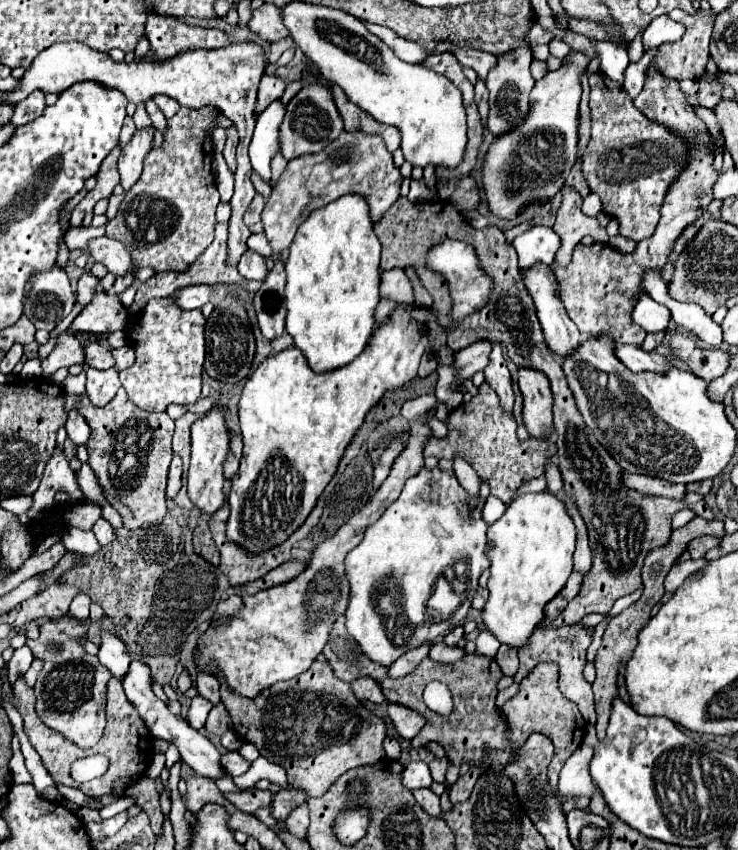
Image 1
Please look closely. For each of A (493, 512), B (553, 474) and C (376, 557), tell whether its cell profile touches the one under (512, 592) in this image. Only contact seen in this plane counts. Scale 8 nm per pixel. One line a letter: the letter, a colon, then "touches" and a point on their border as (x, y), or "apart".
A: touches (500, 517)
B: touches (552, 493)
C: touches (488, 547)

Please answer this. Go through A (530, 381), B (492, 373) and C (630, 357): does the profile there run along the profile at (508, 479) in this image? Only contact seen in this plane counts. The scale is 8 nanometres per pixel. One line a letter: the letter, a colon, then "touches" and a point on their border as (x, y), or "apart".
A: touches (537, 438)
B: touches (497, 396)
C: apart

